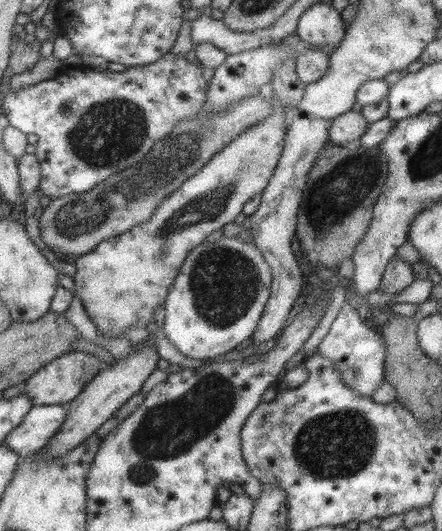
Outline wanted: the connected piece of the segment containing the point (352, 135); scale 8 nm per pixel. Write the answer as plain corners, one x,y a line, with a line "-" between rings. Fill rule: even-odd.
352,109
344,114
336,116
328,126
329,141
336,145
352,145
364,132
366,132
367,121

